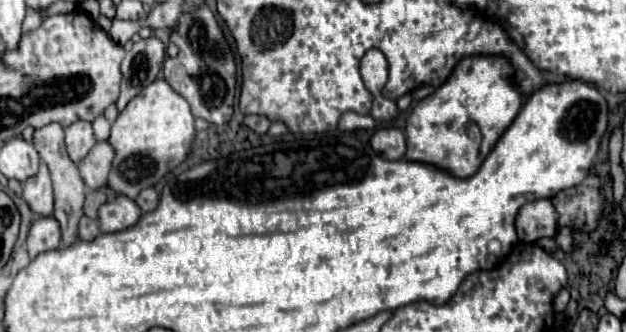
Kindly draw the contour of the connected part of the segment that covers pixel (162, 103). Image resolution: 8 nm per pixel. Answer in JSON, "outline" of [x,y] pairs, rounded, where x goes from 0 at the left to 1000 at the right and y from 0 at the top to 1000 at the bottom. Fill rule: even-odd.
{"outline":[[[251,238],[235,256],[219,292],[212,292],[203,322],[190,340],[187,364],[177,377],[174,431],[184,449],[184,479],[171,533],[174,563],[216,599],[225,569],[244,563],[260,527],[280,509],[302,467],[305,425],[312,413],[312,370],[302,310],[280,280],[264,238]]]}

